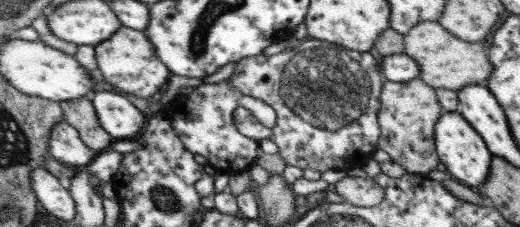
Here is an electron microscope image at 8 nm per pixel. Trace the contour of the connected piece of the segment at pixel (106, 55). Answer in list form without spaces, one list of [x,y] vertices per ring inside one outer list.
[[[122,27],[116,35],[94,47],[97,67],[103,74],[104,80],[115,86],[119,91],[130,93],[142,99],[152,99],[158,92],[162,92],[173,72],[158,57],[148,34],[137,29]]]

